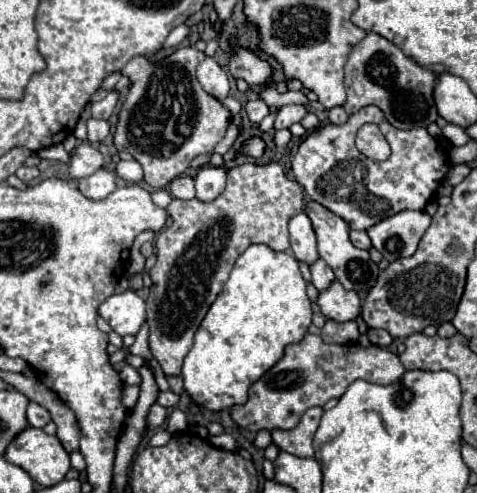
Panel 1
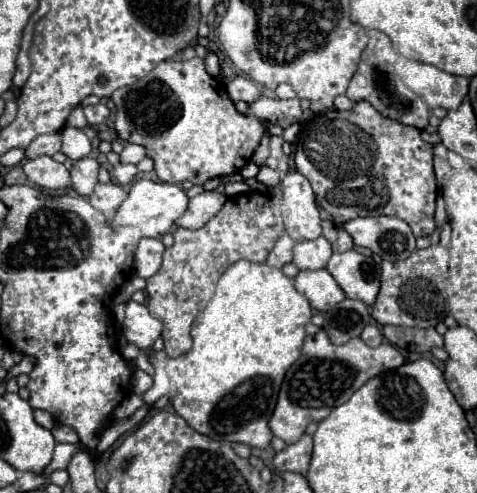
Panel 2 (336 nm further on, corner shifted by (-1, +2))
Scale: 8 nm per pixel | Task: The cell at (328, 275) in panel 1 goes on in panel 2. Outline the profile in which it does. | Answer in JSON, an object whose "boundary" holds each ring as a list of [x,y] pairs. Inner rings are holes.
{"boundary":[[[324,236],[310,242],[298,242],[294,246],[294,264],[300,270],[326,268],[330,256],[332,256],[332,246]]]}

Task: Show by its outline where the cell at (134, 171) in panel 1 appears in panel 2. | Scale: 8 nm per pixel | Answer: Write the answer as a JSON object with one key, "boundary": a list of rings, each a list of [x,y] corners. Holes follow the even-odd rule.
{"boundary":[[[118,164],[118,166],[114,166],[114,170],[112,170],[114,180],[116,180],[118,184],[122,184],[122,186],[128,186],[128,184],[136,178],[136,174],[138,174],[138,170],[136,170],[134,164]]]}

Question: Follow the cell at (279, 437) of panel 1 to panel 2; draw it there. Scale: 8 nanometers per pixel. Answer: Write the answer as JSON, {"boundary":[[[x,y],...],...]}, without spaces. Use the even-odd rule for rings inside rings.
{"boundary":[[[304,434],[298,442],[288,444],[284,450],[276,452],[274,466],[280,472],[292,470],[292,472],[306,474],[310,466],[310,458],[312,458],[312,436]]]}

